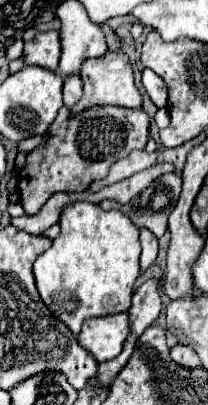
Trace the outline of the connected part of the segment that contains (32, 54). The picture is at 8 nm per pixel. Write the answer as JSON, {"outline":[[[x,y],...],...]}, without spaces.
{"outline":[[[49,30],[49,32],[37,32],[31,42],[25,42],[23,46],[23,62],[25,64],[35,64],[47,70],[57,70],[61,56],[61,44],[59,44],[59,34]]]}

